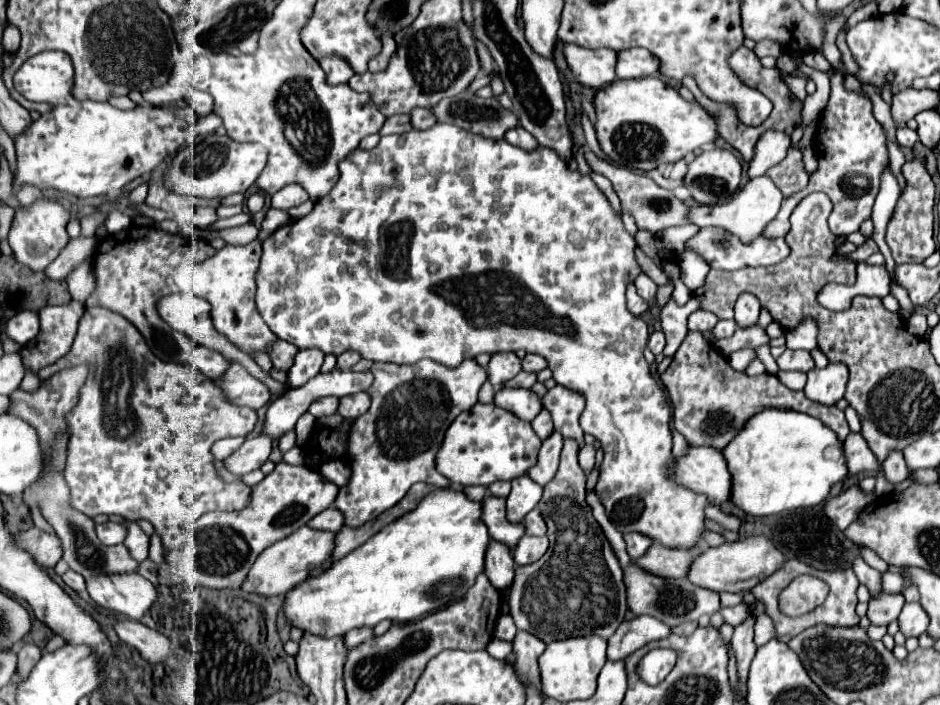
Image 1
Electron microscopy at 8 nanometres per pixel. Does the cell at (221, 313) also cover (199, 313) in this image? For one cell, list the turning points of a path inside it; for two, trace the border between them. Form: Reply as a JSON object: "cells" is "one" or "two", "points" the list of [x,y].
{"cells":"two","points":[[191,294],[204,298],[211,305],[210,315],[215,330],[219,334],[224,335],[241,352],[253,357]]}

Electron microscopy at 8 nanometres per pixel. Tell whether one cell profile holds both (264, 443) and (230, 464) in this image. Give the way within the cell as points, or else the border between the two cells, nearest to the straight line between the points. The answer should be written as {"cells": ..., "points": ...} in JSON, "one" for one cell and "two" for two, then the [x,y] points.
{"cells":"one","points":[[246,458]]}

